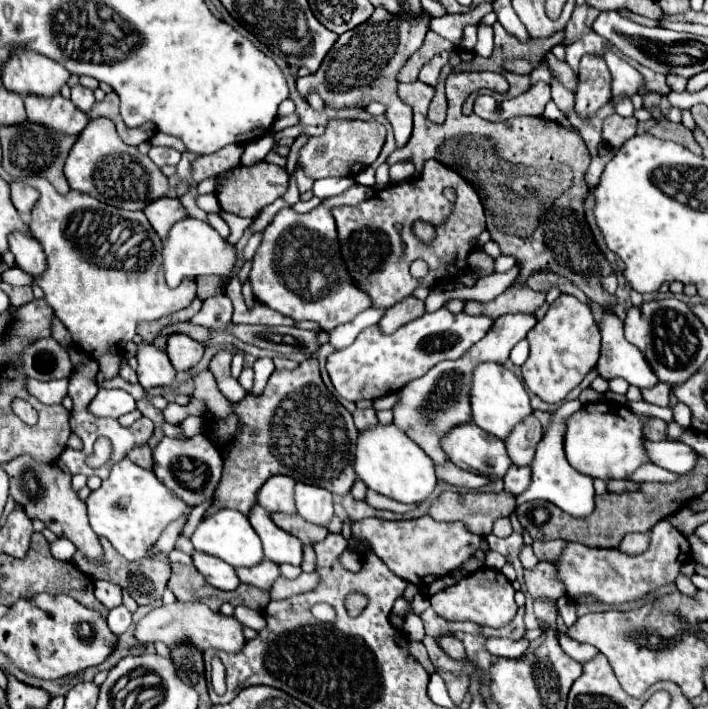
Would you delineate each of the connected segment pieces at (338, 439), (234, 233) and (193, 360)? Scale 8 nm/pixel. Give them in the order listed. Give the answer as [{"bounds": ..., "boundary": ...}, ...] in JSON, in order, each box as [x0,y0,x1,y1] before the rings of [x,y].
[{"bounds":[193,357,359,515],"boundary":[[[307,357],[293,371],[275,369],[261,397],[247,395],[237,405],[231,405],[223,397],[209,369],[197,373],[193,381],[193,397],[207,403],[207,417],[217,421],[235,413],[241,425],[239,439],[223,465],[223,479],[215,491],[219,495],[219,505],[213,505],[207,515],[223,507],[237,509],[247,515],[263,481],[273,475],[291,475],[297,481],[323,487],[335,495],[349,493],[357,479],[353,473],[353,437],[357,437],[359,431],[353,425],[351,413],[341,403],[333,401],[335,395],[329,393],[321,381],[315,357]]]},{"bounds":[219,210,254,245],"boundary":[[[220,210],[219,215],[226,221],[229,225],[231,233],[227,238],[228,243],[236,245],[239,239],[242,237],[242,233],[253,223],[254,218],[245,219],[233,215],[233,213],[227,213],[226,211]]]},{"bounds":[165,333,203,371],"boundary":[[[173,333],[167,337],[165,353],[177,371],[185,371],[199,363],[199,359],[203,357],[203,345],[191,339],[189,335]]]}]

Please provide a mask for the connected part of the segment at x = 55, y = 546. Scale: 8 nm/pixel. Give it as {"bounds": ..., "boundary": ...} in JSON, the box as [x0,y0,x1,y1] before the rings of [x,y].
{"bounds":[51,539,75,561],"boundary":[[[55,539],[51,541],[51,555],[61,559],[61,561],[69,561],[75,553],[75,547],[67,541],[67,539]]]}

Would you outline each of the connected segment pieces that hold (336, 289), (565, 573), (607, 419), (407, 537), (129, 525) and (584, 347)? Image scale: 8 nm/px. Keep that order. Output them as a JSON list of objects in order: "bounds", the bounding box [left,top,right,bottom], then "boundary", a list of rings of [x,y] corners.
[{"bounds":[249,185,375,331],"boundary":[[[353,185],[305,215],[281,209],[263,229],[263,241],[253,255],[249,281],[257,301],[295,321],[313,321],[323,331],[331,331],[371,307],[371,297],[353,283],[347,267],[343,267],[339,243],[325,243],[325,239],[319,239],[319,231],[325,233],[327,215],[335,205],[357,205],[373,195],[375,189]]]},{"bounds":[553,521,683,603],"boundary":[[[657,521],[649,531],[649,549],[641,555],[627,555],[619,549],[591,549],[581,543],[567,543],[559,559],[553,563],[557,579],[565,585],[571,599],[593,597],[599,603],[625,603],[645,597],[649,591],[673,583],[683,563],[683,533],[669,521]]]},{"bounds":[565,401,649,481],"boundary":[[[599,401],[587,403],[569,417],[565,435],[565,453],[569,463],[589,477],[603,481],[627,479],[639,465],[649,463],[643,451],[643,415],[635,415],[631,409]]]},{"bounds":[351,515,485,587],"boundary":[[[429,515],[409,519],[409,521],[383,521],[383,519],[363,519],[351,523],[352,535],[363,537],[369,549],[381,557],[381,561],[393,569],[401,579],[421,587],[429,577],[429,583],[455,571],[463,561],[467,561],[475,551],[485,547],[481,535],[467,533],[463,525],[439,523]]]},{"bounds":[87,459,185,561],"boundary":[[[121,459],[111,467],[109,477],[99,489],[91,491],[87,497],[87,515],[93,531],[109,539],[109,543],[127,559],[137,561],[149,557],[151,547],[157,543],[161,531],[183,515],[185,503],[181,497],[171,493],[153,471],[135,465],[133,461]]]},{"bounds":[521,295,599,403],"boundary":[[[561,295],[549,305],[545,317],[527,333],[531,345],[529,359],[521,367],[523,381],[537,397],[547,403],[563,401],[573,387],[577,387],[585,375],[595,367],[599,357],[599,327],[591,315],[591,309],[571,295]]]}]

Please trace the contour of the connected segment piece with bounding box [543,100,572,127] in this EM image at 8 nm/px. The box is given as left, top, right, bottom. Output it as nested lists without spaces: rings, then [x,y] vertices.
[[[550,100],[545,107],[543,117],[549,119],[551,121],[555,121],[562,126],[571,127],[570,121],[567,117],[559,110],[559,108],[555,105],[553,100]]]

